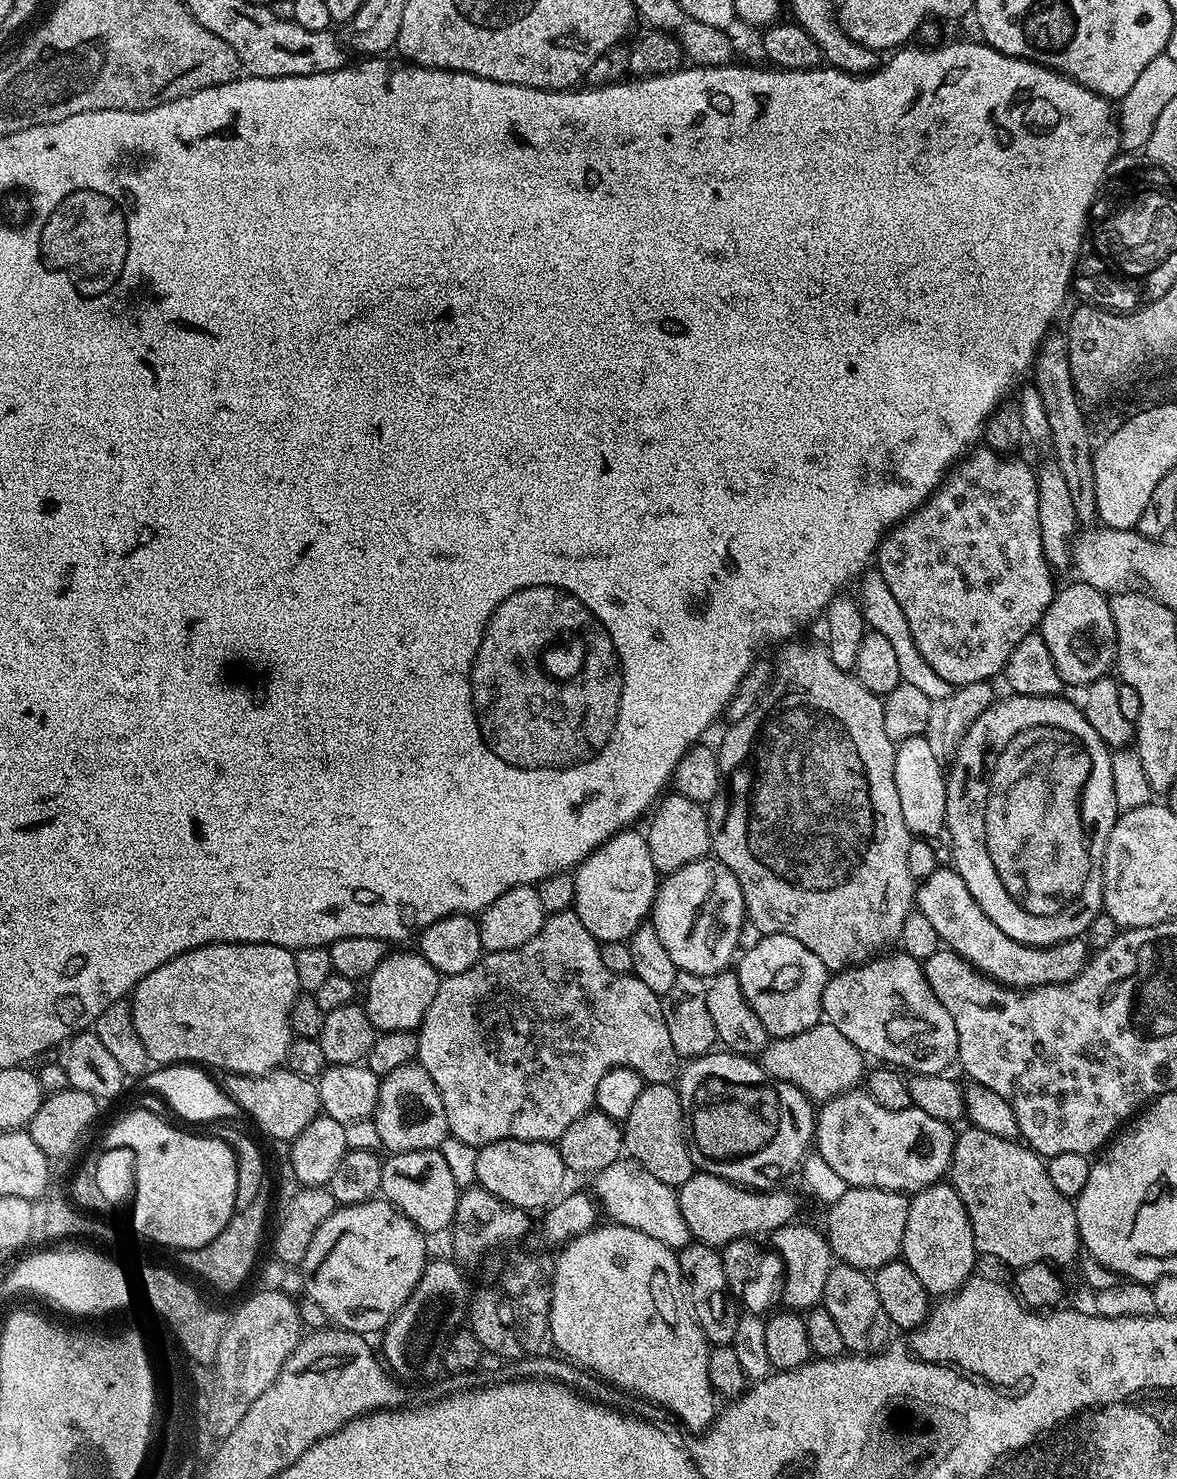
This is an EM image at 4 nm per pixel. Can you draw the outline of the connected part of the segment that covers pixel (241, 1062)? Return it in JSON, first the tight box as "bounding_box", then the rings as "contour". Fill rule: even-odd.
{"bounding_box":[130,944,301,1076],"contour":[[[207,944],[201,948],[191,948],[189,952],[178,954],[173,960],[167,960],[162,966],[158,966],[158,970],[146,974],[146,978],[138,981],[135,988],[132,989],[130,1003],[134,1014],[134,1030],[138,1030],[138,1038],[142,1038],[142,1046],[146,1046],[146,1054],[153,1065],[207,1066],[209,1069],[221,1068],[221,1073],[224,1074],[266,1076],[284,1064],[288,1048],[293,1042],[290,1006],[294,1006],[296,997],[299,995],[301,995],[301,990],[298,986],[298,970],[294,967],[293,949],[273,944]]]}

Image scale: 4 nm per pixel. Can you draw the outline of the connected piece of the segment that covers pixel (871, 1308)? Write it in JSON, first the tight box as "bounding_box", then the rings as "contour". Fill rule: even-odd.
{"bounding_box":[822,1264,892,1355],"contour":[[[848,1264],[833,1265],[826,1278],[822,1306],[833,1315],[847,1351],[869,1355],[881,1351],[887,1345],[892,1325],[885,1310],[882,1309],[882,1302],[878,1299],[878,1292],[874,1288],[869,1273],[862,1272]]]}

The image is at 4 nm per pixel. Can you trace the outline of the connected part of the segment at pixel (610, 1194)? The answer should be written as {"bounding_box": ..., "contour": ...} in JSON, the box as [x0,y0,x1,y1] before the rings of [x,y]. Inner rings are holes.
{"bounding_box":[591,1158,694,1250],"contour":[[[621,1158],[615,1160],[606,1170],[595,1173],[591,1191],[594,1199],[609,1221],[621,1224],[634,1230],[642,1230],[642,1234],[650,1234],[650,1238],[658,1238],[667,1248],[679,1250],[693,1243],[694,1237],[690,1226],[686,1226],[686,1218],[682,1218],[680,1198],[677,1189],[666,1182],[658,1182],[646,1166],[637,1160]]]}

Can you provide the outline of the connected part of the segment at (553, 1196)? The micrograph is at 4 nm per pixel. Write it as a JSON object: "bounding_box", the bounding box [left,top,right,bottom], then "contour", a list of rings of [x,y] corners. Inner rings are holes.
{"bounding_box":[475,1140,566,1209],"contour":[[[499,1140],[479,1149],[477,1154],[475,1183],[515,1208],[547,1209],[557,1199],[561,1191],[559,1188],[564,1184],[564,1176],[566,1169],[562,1154],[555,1143]]]}

